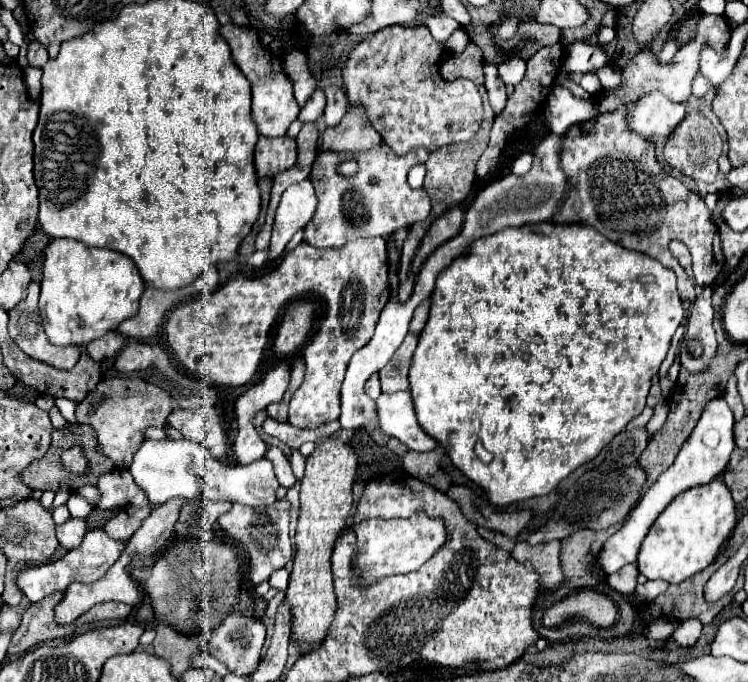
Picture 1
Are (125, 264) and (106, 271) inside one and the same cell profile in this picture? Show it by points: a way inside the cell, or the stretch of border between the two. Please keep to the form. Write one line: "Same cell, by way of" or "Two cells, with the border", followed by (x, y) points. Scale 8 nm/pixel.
Same cell, by way of (122, 267)

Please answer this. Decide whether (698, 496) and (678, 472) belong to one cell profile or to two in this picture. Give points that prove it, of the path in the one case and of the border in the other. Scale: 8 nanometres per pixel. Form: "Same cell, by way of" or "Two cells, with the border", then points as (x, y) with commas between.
Two cells, with the border (640, 551), (643, 539), (647, 536), (657, 517), (663, 513), (667, 505), (679, 493), (719, 479)

